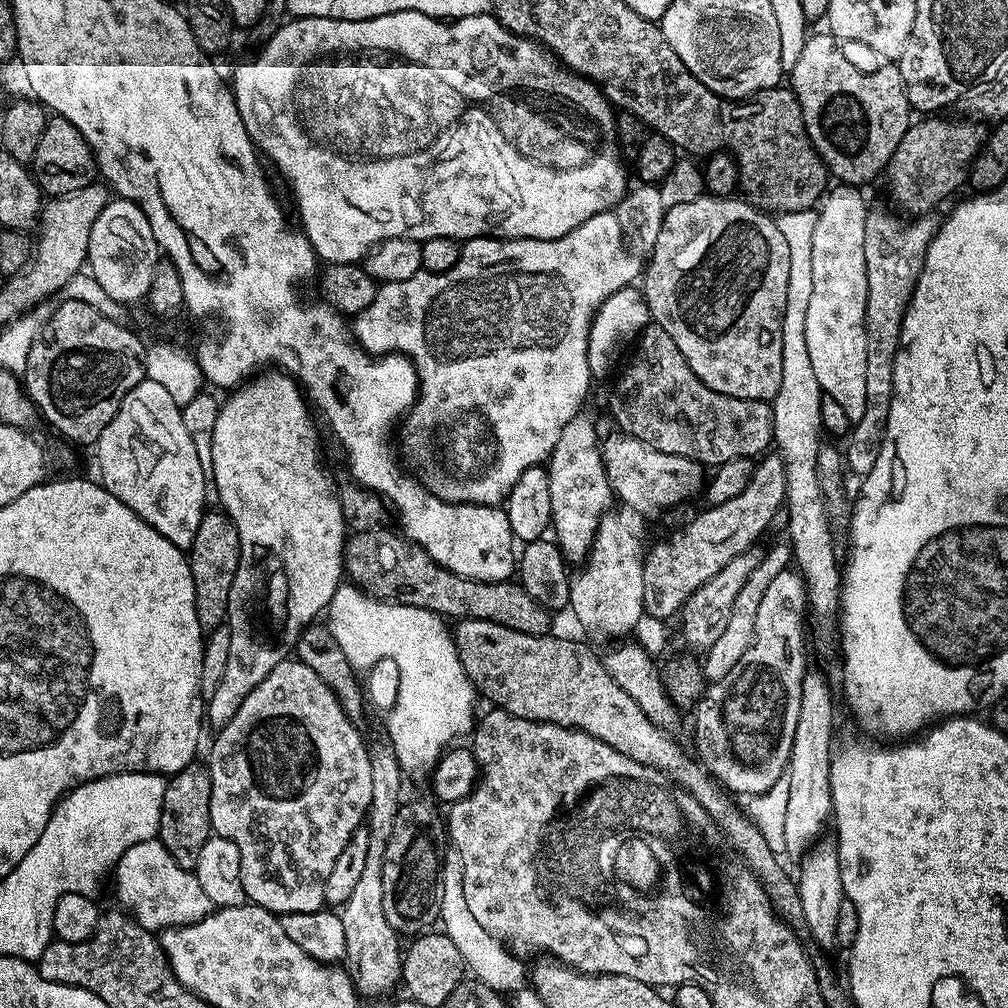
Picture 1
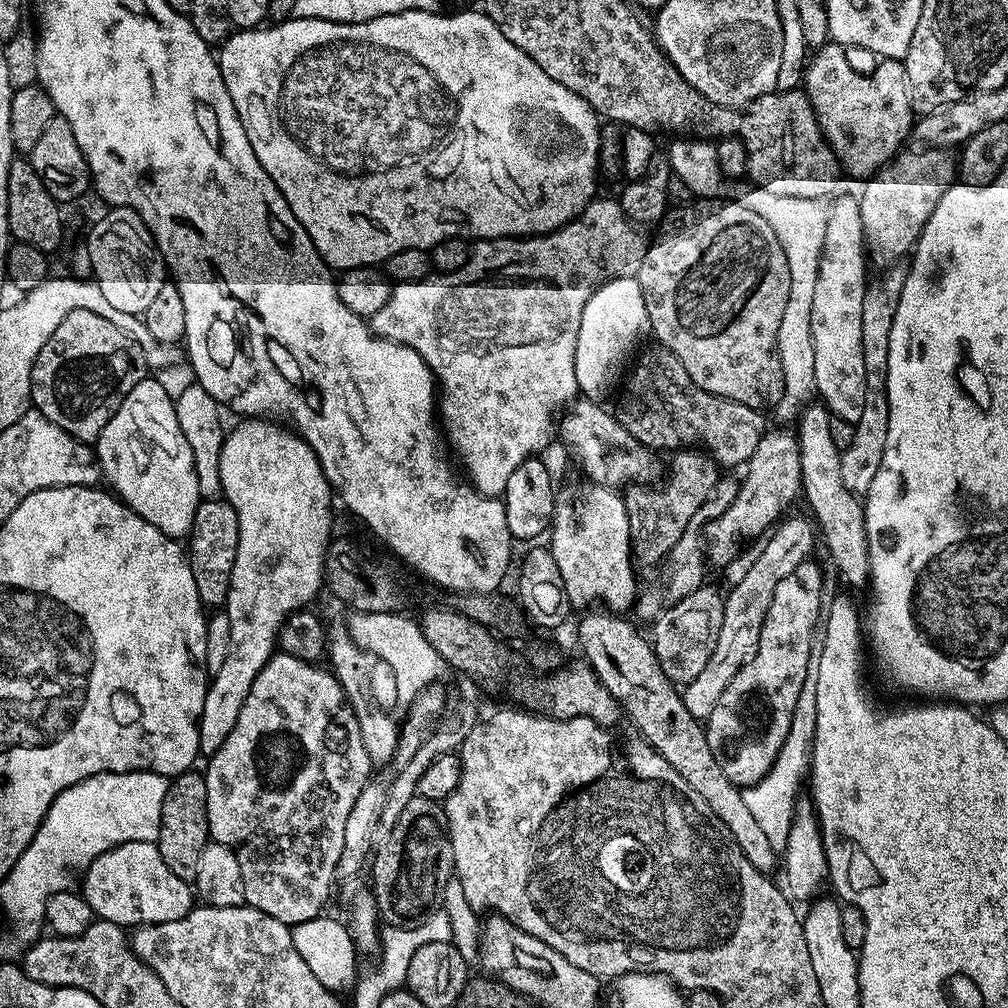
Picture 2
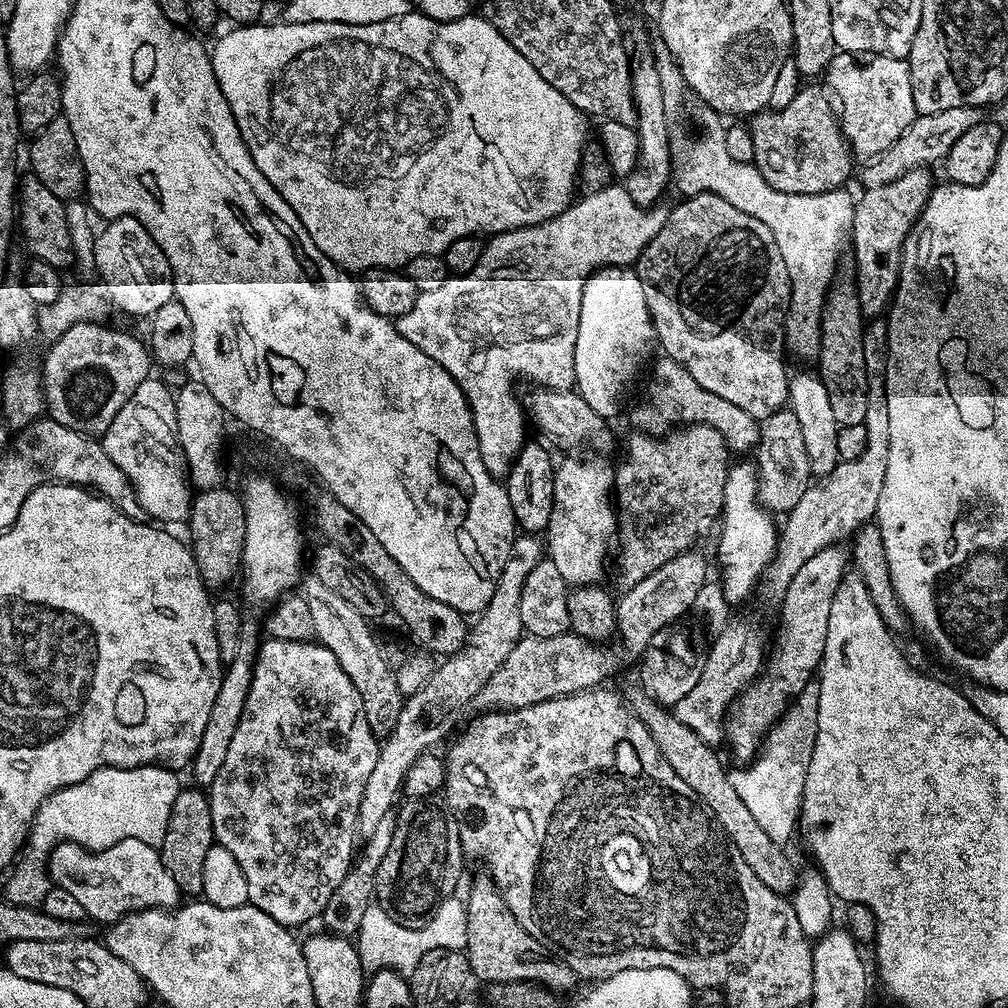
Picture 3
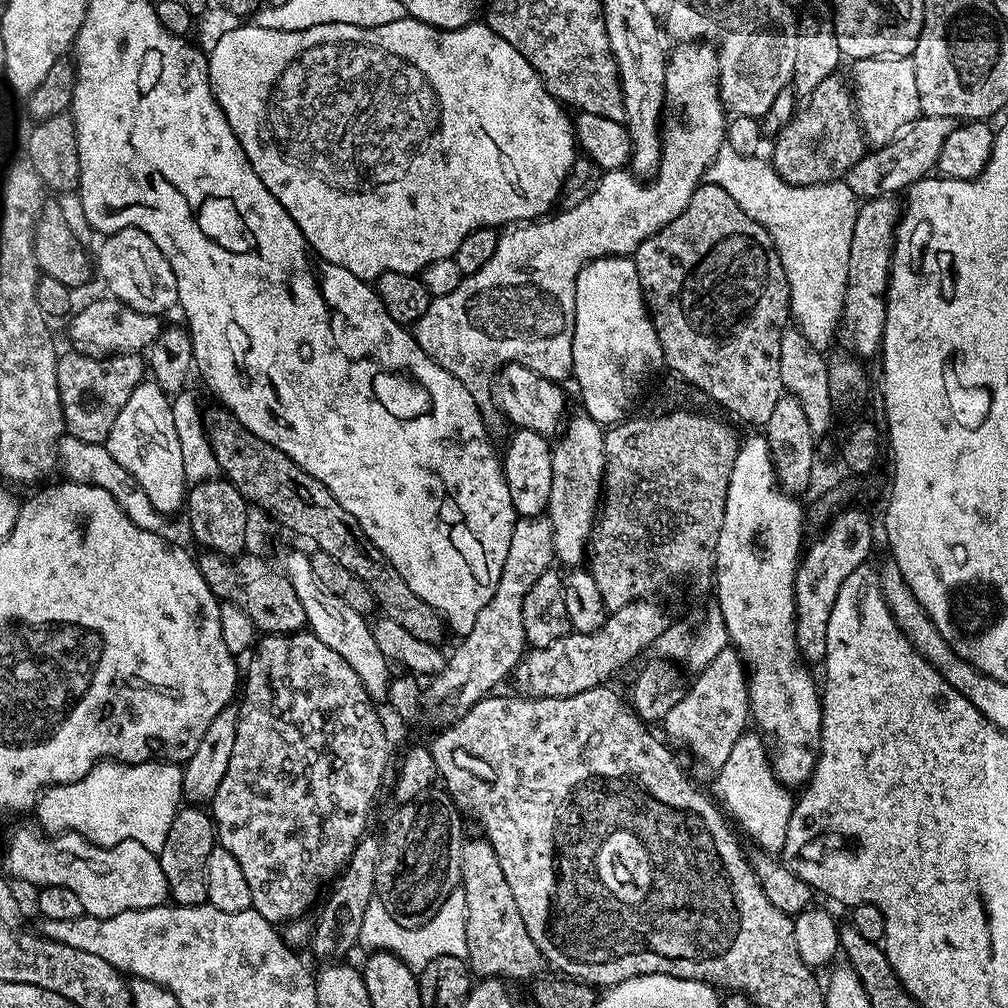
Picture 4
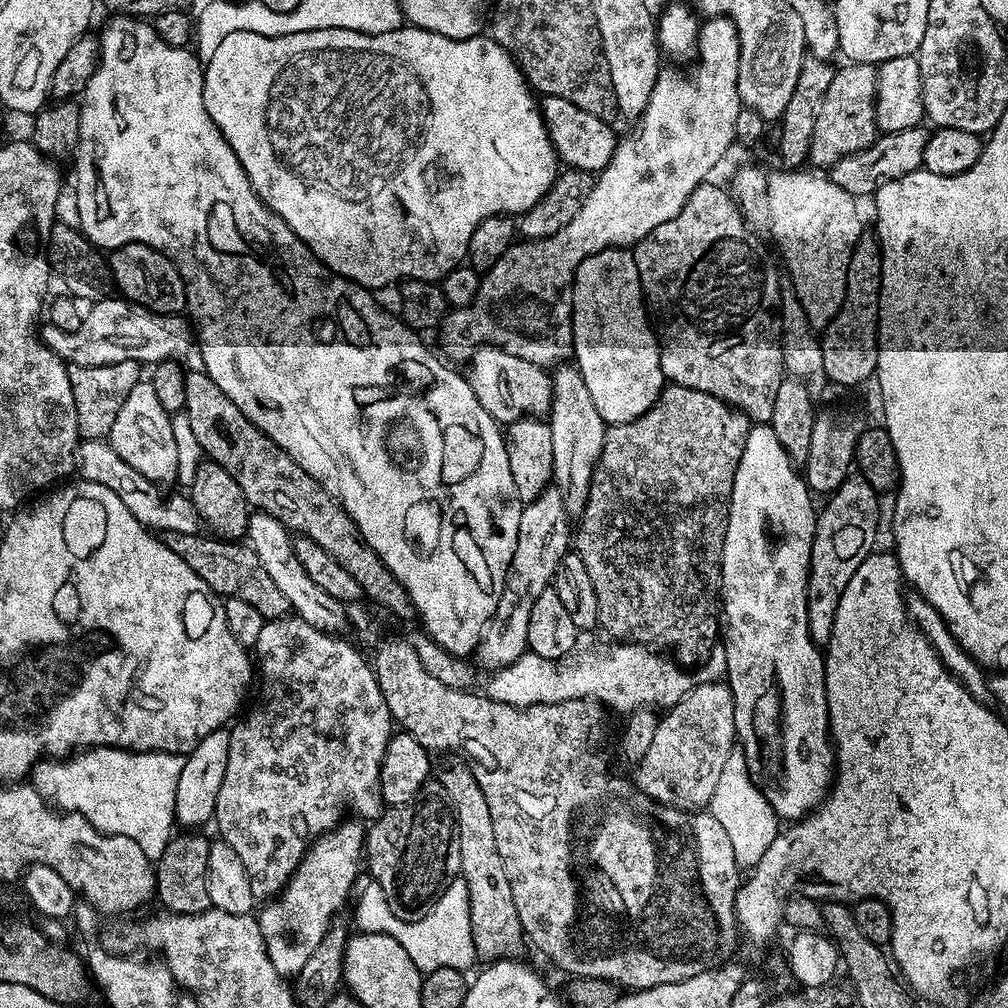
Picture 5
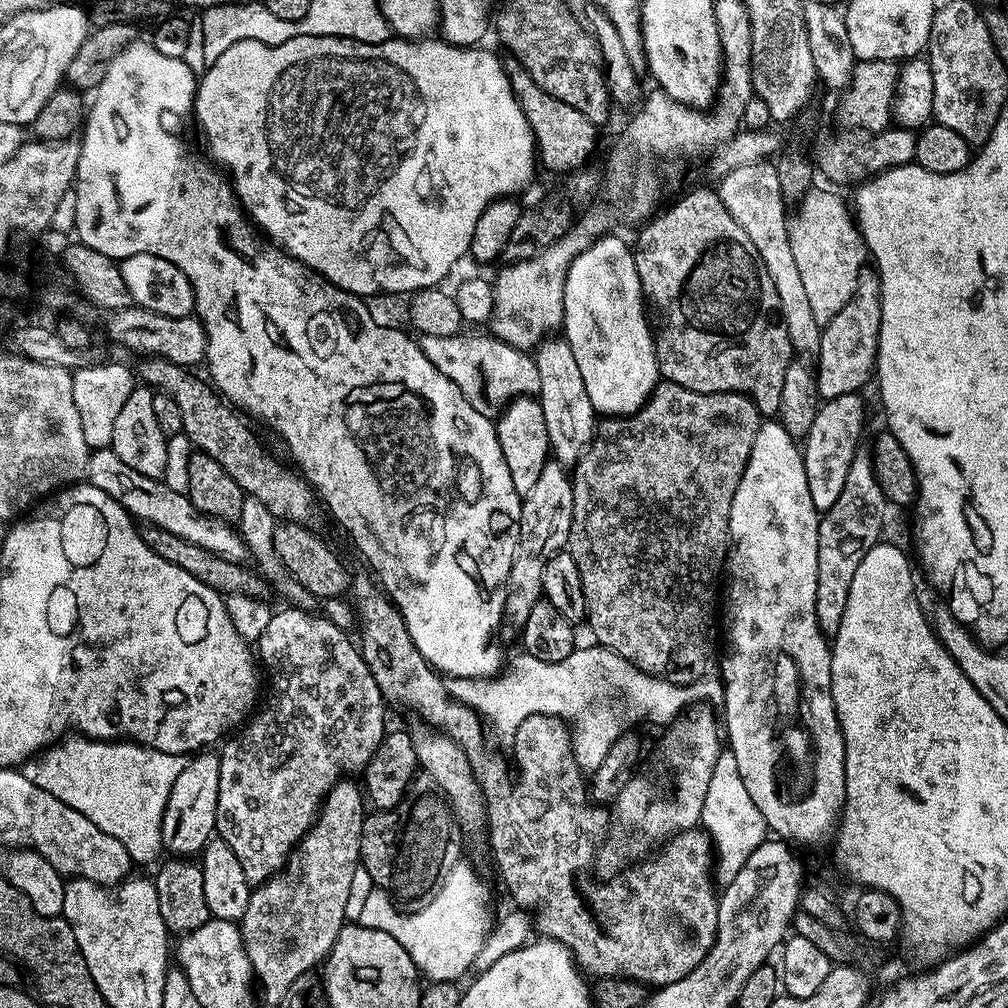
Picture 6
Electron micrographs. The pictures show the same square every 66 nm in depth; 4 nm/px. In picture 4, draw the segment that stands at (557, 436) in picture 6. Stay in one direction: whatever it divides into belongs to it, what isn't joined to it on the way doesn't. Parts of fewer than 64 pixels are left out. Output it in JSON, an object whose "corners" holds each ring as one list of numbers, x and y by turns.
{"corners":[[586,414,579,415,567,417,552,449,554,486,550,486,546,515,554,530,556,560,568,564,564,566,580,566,585,563,604,486,605,429,594,418]]}

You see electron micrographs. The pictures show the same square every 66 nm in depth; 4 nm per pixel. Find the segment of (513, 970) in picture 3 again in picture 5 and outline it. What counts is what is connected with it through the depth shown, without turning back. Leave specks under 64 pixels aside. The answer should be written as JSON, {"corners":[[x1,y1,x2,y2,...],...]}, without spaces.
{"corners":[[457,760,458,762,454,762,448,765,446,768,442,769,440,774,437,773,436,779,438,778,443,790,446,792,445,797,450,801,450,807,453,811,453,816,456,819,456,833,459,836,459,866,460,866,460,875,461,879,467,884,467,896,470,898,470,922,471,922,471,938,474,940,474,948,476,952,476,957,479,961,484,960,483,962,495,962,501,959,515,959,519,957,521,954,521,950,525,944,526,946,526,937,521,926,521,920,518,918,517,907,514,905,513,894,510,889,510,882,507,881,506,870,502,863,502,856,498,853,498,844,497,839,494,835,494,822,492,817,490,816,490,808,486,803,486,796,482,792,482,788,478,786,476,773,475,771,463,761]]}

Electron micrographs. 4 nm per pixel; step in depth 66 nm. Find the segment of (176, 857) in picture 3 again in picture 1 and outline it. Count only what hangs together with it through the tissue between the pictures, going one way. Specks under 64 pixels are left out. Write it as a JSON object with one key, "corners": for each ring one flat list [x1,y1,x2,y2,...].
{"corners":[[193,762,165,783,158,838,166,846,174,862,178,862,178,866,195,869,198,854,211,835,210,774,203,763]]}

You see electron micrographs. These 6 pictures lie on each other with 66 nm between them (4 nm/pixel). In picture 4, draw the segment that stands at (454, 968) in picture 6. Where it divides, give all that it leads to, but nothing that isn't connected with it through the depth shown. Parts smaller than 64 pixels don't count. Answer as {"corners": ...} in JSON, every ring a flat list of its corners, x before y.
{"corners":[[461,890,450,893,446,902,442,902,438,914,434,914,430,922,417,928,407,928,399,922,394,922,390,910,386,910,386,906,382,906,382,902,374,898,366,906,366,914,362,917,359,947,392,952,402,963,413,970,425,968,427,964,434,962,434,958,443,956,464,958,467,954,466,894]]}

